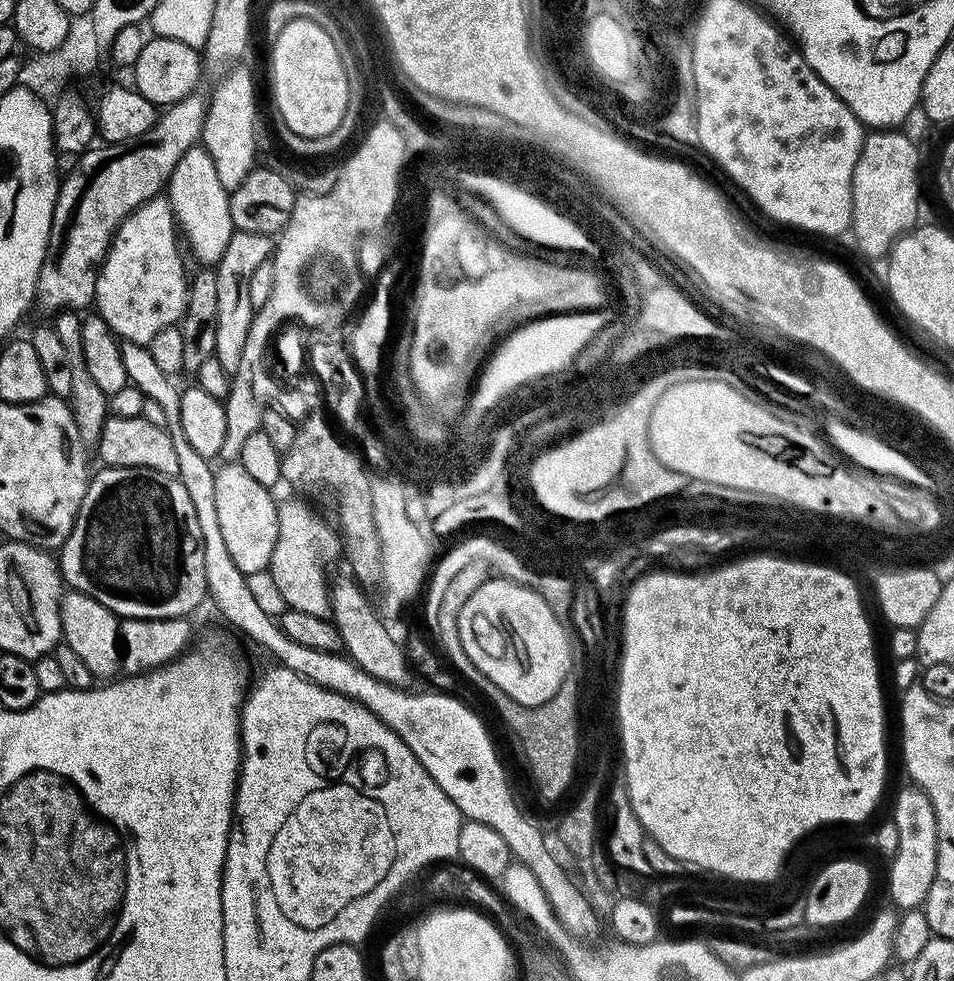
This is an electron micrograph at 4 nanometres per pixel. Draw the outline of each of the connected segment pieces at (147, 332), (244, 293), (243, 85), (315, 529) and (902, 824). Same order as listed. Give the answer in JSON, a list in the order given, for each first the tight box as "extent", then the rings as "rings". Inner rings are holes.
[{"extent":[94,198,190,344],"rings":[[[164,198],[134,210],[116,231],[108,257],[98,269],[94,308],[121,341],[149,344],[156,334],[173,327],[183,317],[190,280],[187,275],[184,277],[179,247],[176,219]]]},{"extent":[214,231,274,373],"rings":[[[233,231],[230,246],[222,254],[220,263],[214,271],[218,278],[218,338],[215,356],[222,362],[222,370],[234,373],[242,359],[242,348],[246,343],[247,331],[250,330],[254,309],[250,302],[250,277],[262,262],[270,259],[274,252],[273,237],[249,232]]]},{"extent":[202,66,257,194],"rings":[[[233,66],[219,77],[220,80],[207,97],[208,109],[204,115],[204,134],[202,146],[214,158],[214,170],[218,170],[218,178],[222,186],[231,194],[235,188],[242,186],[252,169],[257,167],[256,160],[256,88],[252,85],[252,76],[241,66]]]},{"extent":[267,499,342,619],"rings":[[[307,499],[288,500],[278,507],[278,542],[274,542],[274,554],[268,563],[267,575],[272,576],[272,584],[276,592],[285,600],[285,605],[294,610],[303,610],[305,614],[314,614],[314,618],[329,619],[332,614],[332,594],[330,591],[330,575],[328,564],[332,564],[342,556],[342,545],[339,531],[331,523],[328,524],[307,504]]]},{"extent":[888,787,938,910],"rings":[[[907,787],[897,794],[896,809],[890,816],[891,823],[898,830],[898,850],[890,858],[892,869],[888,872],[888,892],[897,904],[897,909],[916,910],[930,894],[930,882],[934,882],[934,870],[938,862],[938,838],[934,806],[919,788]]]}]

